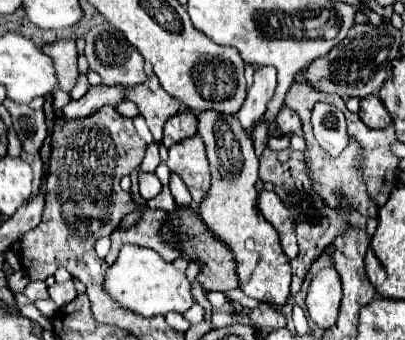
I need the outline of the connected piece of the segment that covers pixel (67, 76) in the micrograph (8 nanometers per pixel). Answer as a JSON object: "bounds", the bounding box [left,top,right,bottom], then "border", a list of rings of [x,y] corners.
{"bounds":[43,41,79,93],"border":[[[55,41],[51,45],[45,45],[43,51],[55,61],[55,71],[59,73],[59,89],[69,93],[79,77],[77,69],[77,47],[75,41]]]}

